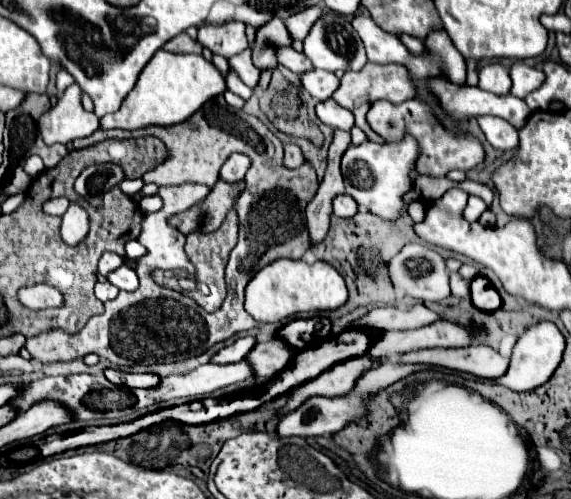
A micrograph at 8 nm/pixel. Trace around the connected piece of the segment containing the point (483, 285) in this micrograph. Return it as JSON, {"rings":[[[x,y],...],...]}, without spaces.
{"rings":[[[477,277],[471,283],[471,297],[473,297],[473,305],[481,311],[495,311],[501,307],[501,295],[485,277]]]}

